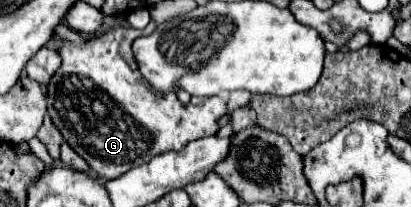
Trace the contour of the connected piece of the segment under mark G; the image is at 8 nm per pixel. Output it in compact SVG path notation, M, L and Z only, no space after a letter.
M154 22L144 30L118 26L82 44L62 40L58 48L62 64L48 84L48 114L64 140L104 180L150 162L156 154L182 150L196 138L214 136L218 118L226 114L226 102L218 96L200 106L182 104L176 94L160 94L142 80L130 46L138 36L152 34L154 28Z

